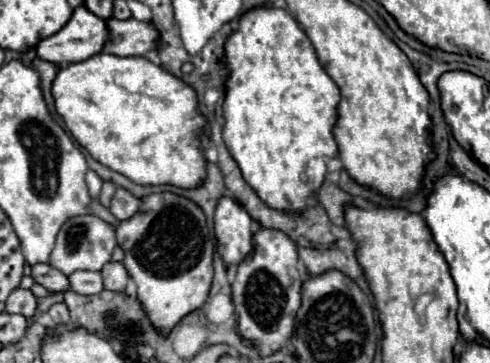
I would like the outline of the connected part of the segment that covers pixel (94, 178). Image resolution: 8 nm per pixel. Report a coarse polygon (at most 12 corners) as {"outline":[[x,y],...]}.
{"outline":[[94,171],[86,173],[92,197],[100,195],[102,179]]}

